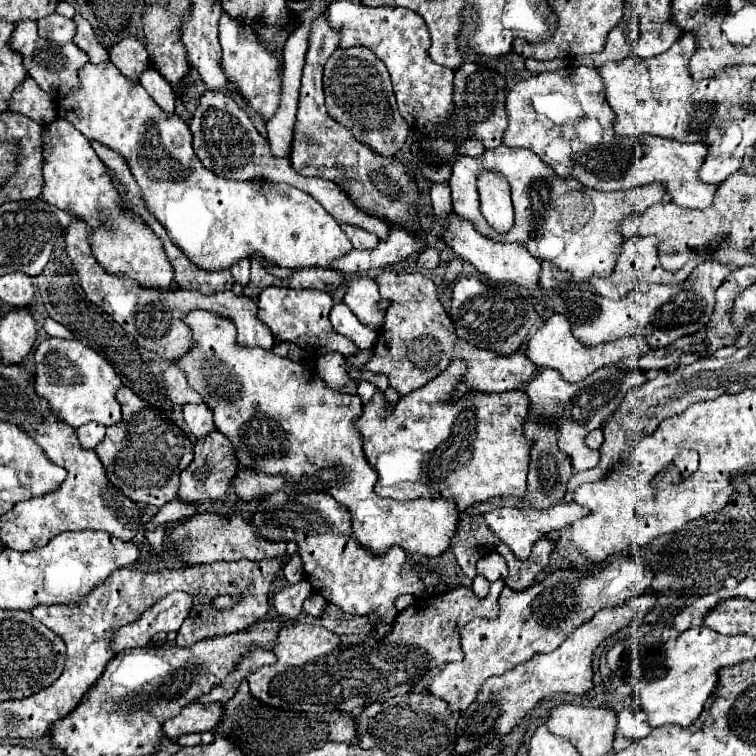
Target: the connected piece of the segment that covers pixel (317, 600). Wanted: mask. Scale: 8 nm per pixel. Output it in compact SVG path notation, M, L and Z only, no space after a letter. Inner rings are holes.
M312 593L303 603L303 612L314 618L321 617L326 606L327 602L320 594Z

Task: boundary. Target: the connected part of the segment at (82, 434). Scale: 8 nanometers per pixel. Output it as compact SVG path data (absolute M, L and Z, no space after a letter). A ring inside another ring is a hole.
M89 422L81 428L77 428L77 438L79 438L79 444L85 448L85 450L91 450L97 442L101 442L101 438L105 436L105 426L97 424L97 422Z

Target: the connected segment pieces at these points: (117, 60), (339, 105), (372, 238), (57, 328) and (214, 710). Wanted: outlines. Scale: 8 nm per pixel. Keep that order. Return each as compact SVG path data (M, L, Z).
M125 38L109 50L109 60L125 74L125 78L133 84L139 82L139 76L151 68L149 52L139 38Z
M355 46L349 50L337 48L325 64L323 90L327 114L349 128L359 142L367 144L381 156L395 156L401 150L409 132L409 124L397 110L385 64L381 64L371 50L365 50L363 46Z
M343 226L343 230L349 236L353 248L357 248L357 250L373 250L379 244L375 234L369 234L365 230L357 230L357 226Z
M47 318L45 320L45 332L49 334L49 336L59 336L59 338L73 338L73 334L65 328L65 326L61 326L59 322L55 322L55 320L51 320L51 318Z
M191 702L179 712L179 716L173 716L163 724L163 734L169 740L177 740L183 734L207 732L217 726L217 718L221 718L221 704Z

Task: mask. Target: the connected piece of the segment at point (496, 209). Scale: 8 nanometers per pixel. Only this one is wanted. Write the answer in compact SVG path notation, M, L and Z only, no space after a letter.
M481 174L479 197L481 212L493 230L497 234L509 232L514 224L509 184L497 174Z

